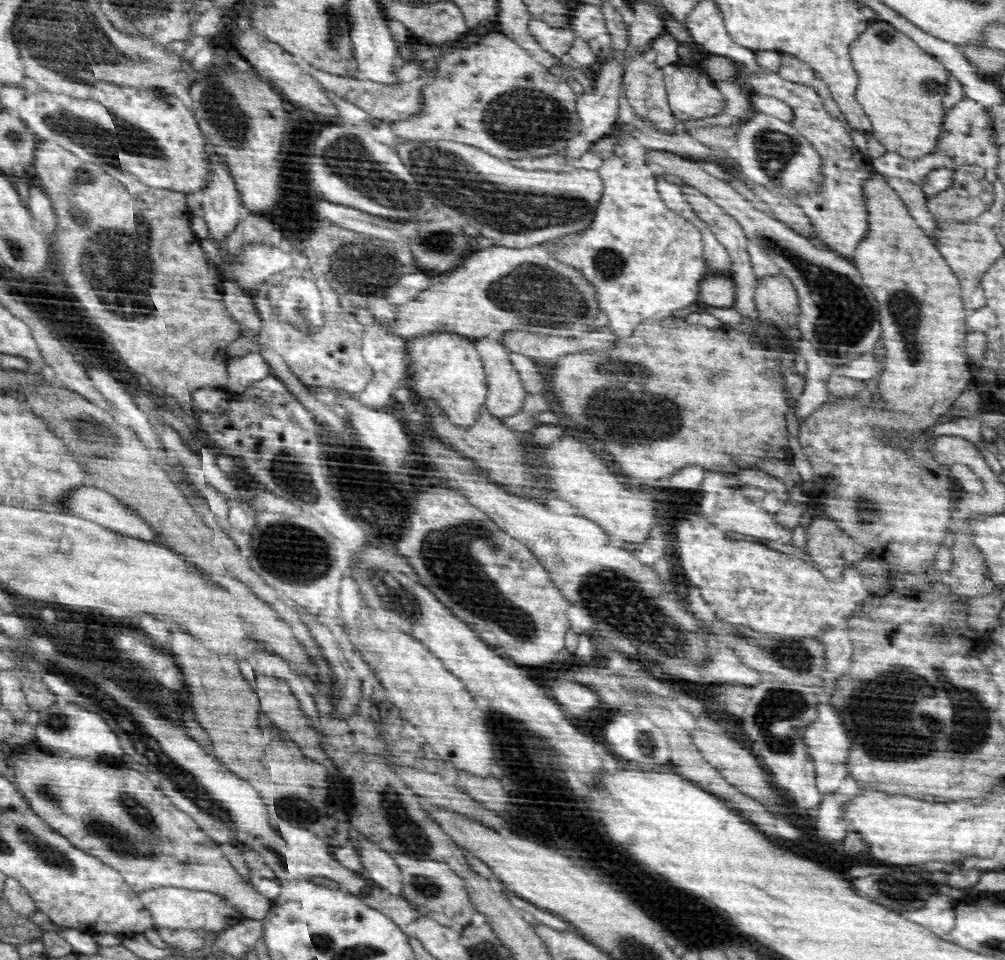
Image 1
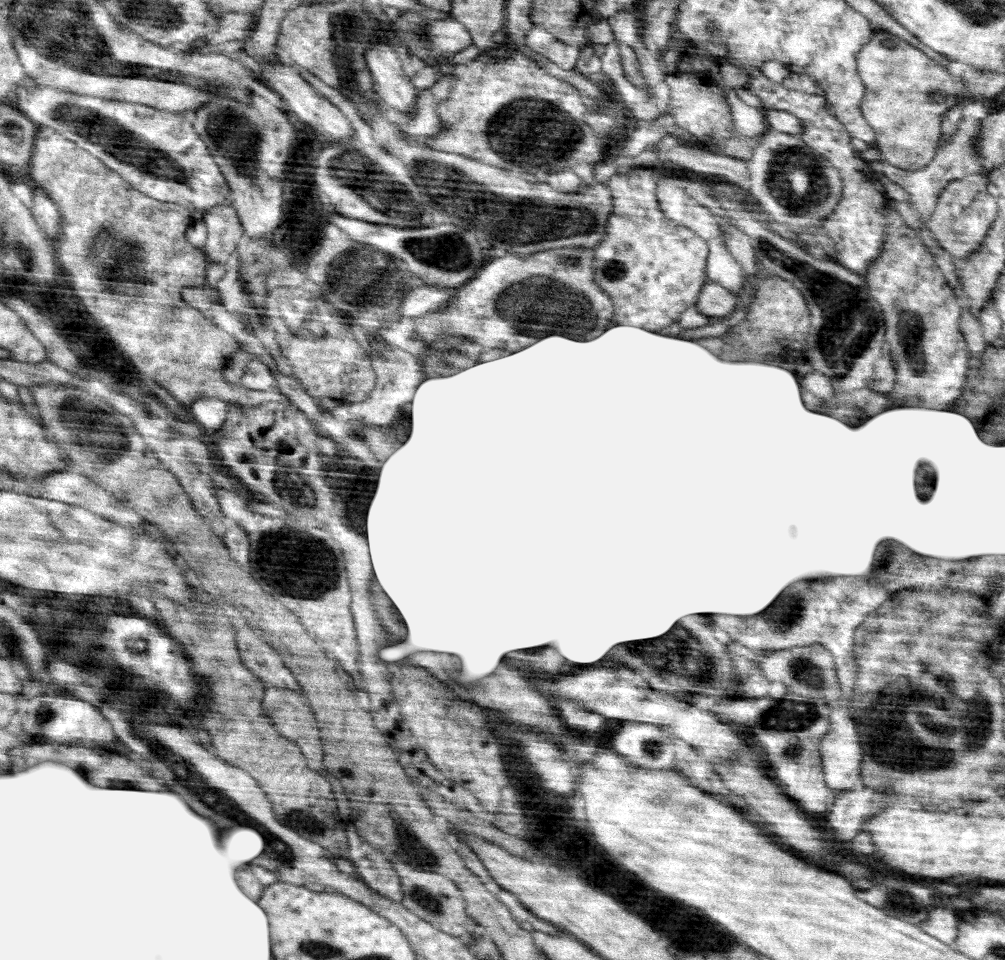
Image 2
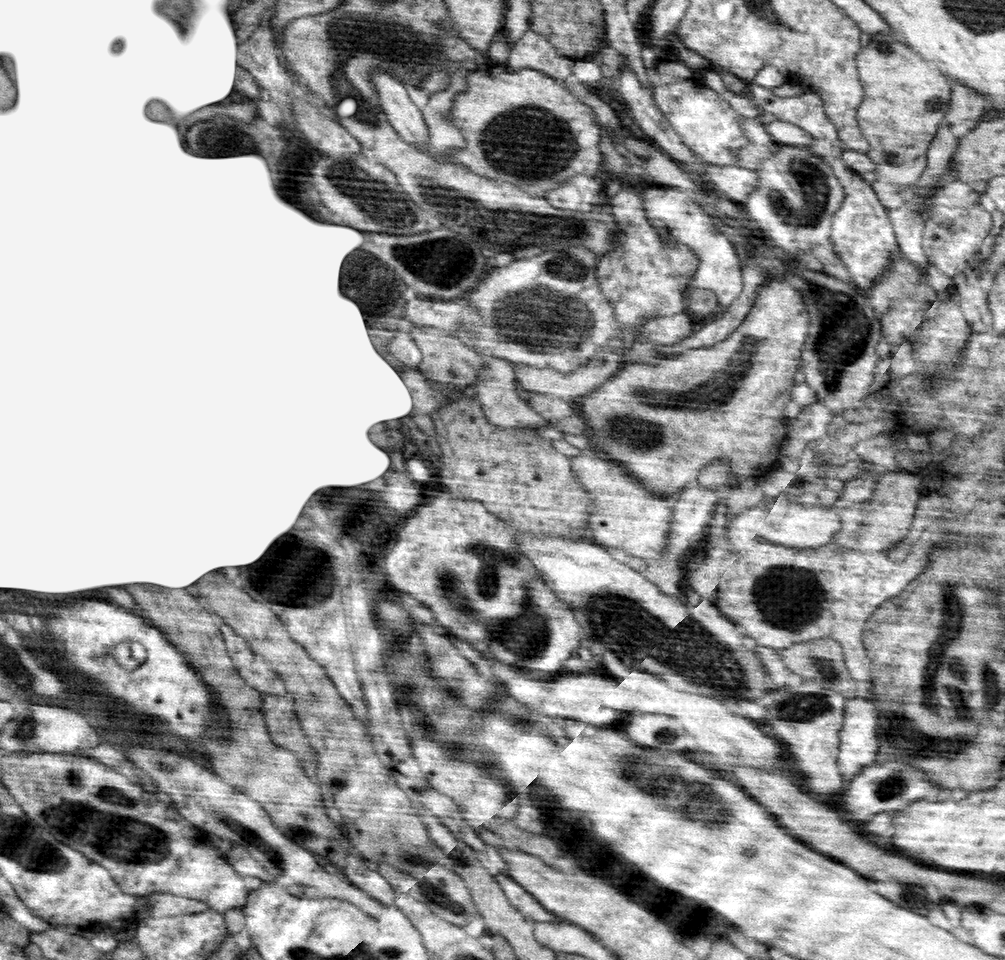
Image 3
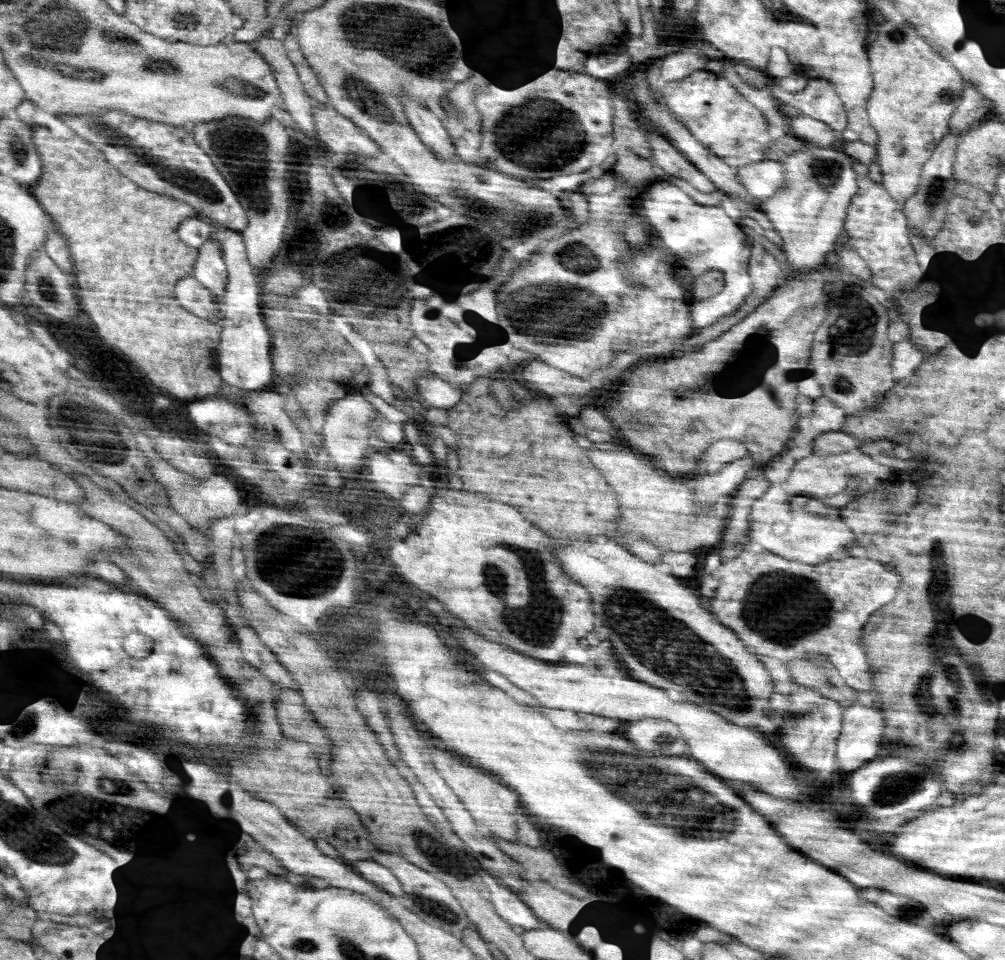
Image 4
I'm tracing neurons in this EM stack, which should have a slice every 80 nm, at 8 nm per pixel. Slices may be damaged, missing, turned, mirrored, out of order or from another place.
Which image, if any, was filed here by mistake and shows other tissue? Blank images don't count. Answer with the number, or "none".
none

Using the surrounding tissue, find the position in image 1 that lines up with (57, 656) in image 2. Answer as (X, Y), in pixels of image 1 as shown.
(60, 667)

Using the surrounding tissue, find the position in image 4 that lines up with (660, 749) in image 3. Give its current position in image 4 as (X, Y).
(652, 757)

